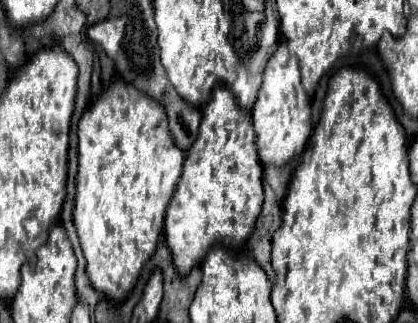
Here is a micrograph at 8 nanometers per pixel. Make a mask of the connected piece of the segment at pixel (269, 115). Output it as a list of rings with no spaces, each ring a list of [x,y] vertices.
[[[281,40],[281,46],[267,62],[263,84],[259,88],[257,102],[251,110],[251,122],[255,126],[257,152],[263,164],[281,168],[289,160],[303,154],[307,140],[311,136],[311,106],[309,106],[309,96],[301,86],[299,64],[293,58],[289,44],[285,40]]]

